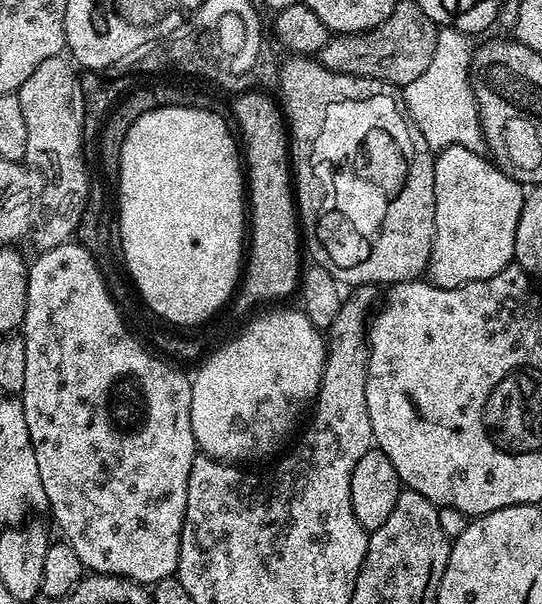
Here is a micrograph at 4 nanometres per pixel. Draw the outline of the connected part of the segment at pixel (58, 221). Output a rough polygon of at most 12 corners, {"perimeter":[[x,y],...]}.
{"perimeter":[[67,56],[18,91],[24,161],[44,179],[37,250],[73,240],[88,202],[84,100]]}

